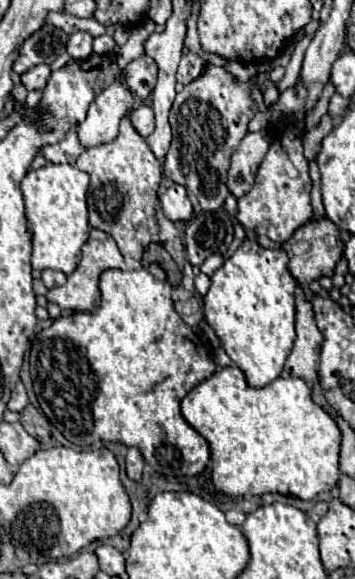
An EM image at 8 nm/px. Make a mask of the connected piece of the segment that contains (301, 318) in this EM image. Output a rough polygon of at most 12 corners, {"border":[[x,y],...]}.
{"border":[[296,284],[296,340],[286,370],[312,384],[314,400],[334,410],[318,386],[324,336],[312,302]]}

